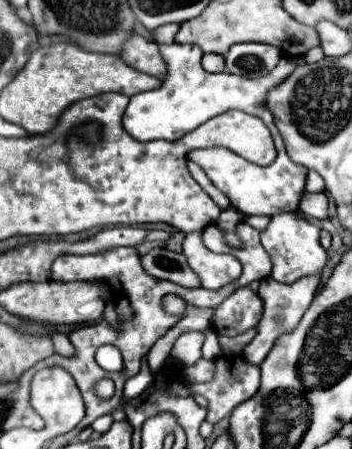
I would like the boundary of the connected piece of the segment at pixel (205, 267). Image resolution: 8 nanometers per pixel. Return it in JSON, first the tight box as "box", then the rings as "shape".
{"box":[184,232,242,290],"shape":[[[202,232],[186,234],[184,256],[192,270],[200,276],[204,288],[218,290],[234,282],[242,272],[242,266],[232,254],[214,254],[202,242]]]}

